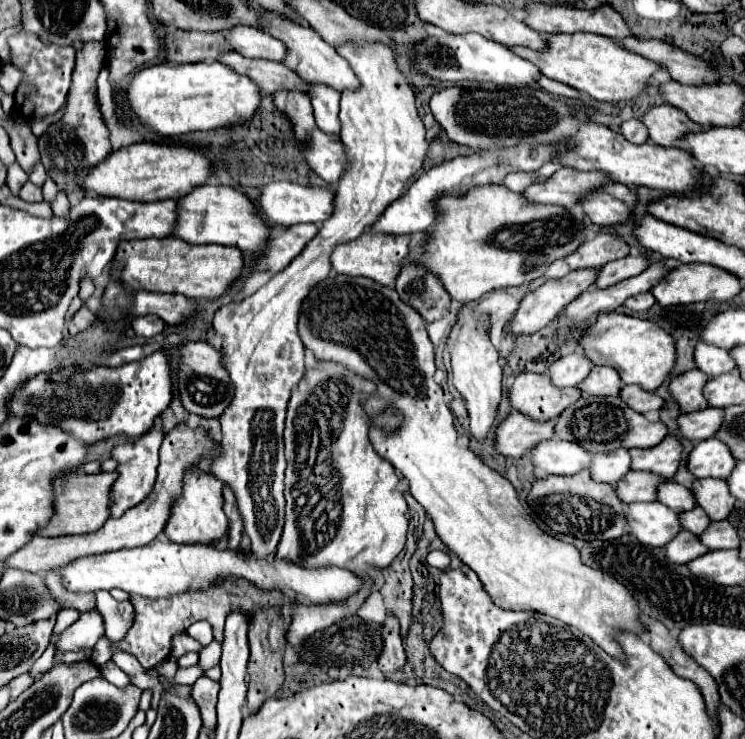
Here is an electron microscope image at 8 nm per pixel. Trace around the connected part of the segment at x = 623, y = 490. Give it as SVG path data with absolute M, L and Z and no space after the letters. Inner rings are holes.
M630 471L620 483L616 483L616 491L624 503L656 501L656 489L664 481L664 477L656 477L648 471Z

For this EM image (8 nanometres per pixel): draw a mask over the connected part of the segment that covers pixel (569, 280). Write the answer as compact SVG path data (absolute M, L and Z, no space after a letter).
M598 269L572 271L572 273L568 273L566 277L562 277L562 279L546 281L546 283L540 285L536 291L526 293L524 299L520 301L520 307L516 309L514 317L508 321L510 333L512 333L512 335L530 335L530 333L540 331L542 327L546 327L548 323L552 323L552 321L558 317L558 313L564 309L564 305L568 305L570 301L574 301L582 291L586 291L586 289L594 283L596 273L598 273Z

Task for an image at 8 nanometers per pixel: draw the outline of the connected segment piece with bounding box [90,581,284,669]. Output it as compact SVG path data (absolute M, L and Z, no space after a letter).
M214 581L206 589L178 593L178 595L164 597L164 599L148 599L148 597L140 597L140 595L130 595L130 601L136 609L136 619L134 619L132 629L124 635L122 641L108 641L108 637L102 637L98 641L98 645L94 647L94 653L90 657L90 661L96 667L104 667L110 661L112 653L116 649L120 649L120 651L136 655L144 669L152 669L162 659L166 659L170 655L172 637L176 633L184 633L188 629L188 625L192 625L194 621L208 621L214 629L214 637L218 641L222 641L224 619L232 609L240 609L250 617L252 609L256 609L256 607L264 607L264 605L282 607L284 605L284 599L282 599L280 591L264 593L262 589L256 589L254 585L248 585L248 581Z

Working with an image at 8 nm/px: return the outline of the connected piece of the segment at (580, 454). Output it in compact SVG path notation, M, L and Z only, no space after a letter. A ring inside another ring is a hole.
M560 439L542 441L536 449L532 449L530 455L536 471L548 475L580 473L582 469L588 469L594 457L594 453L582 449L582 445L576 445L576 441L568 443Z

